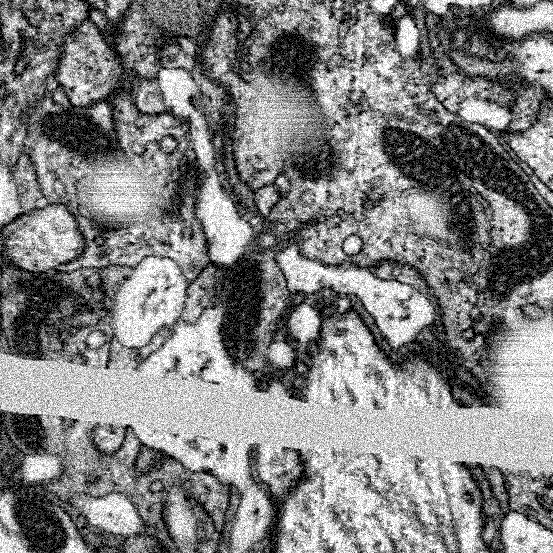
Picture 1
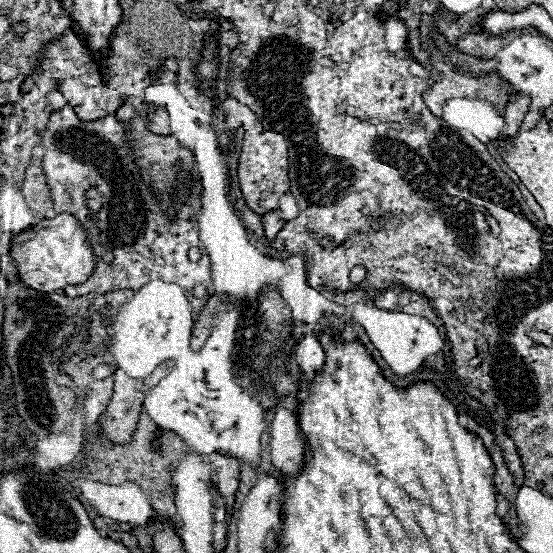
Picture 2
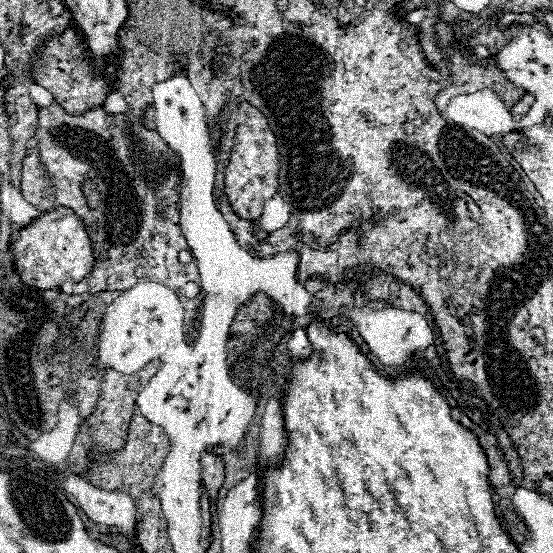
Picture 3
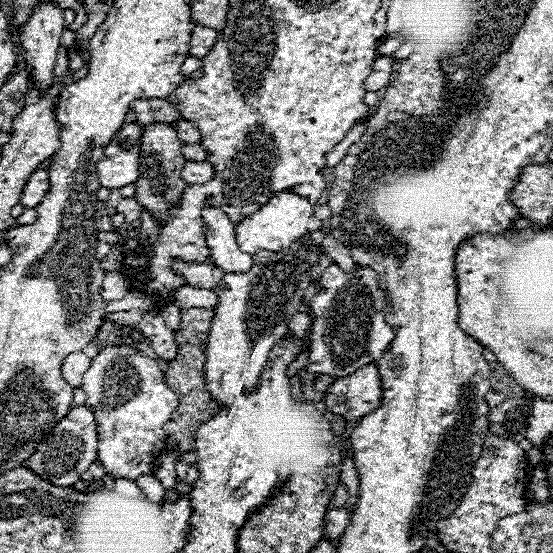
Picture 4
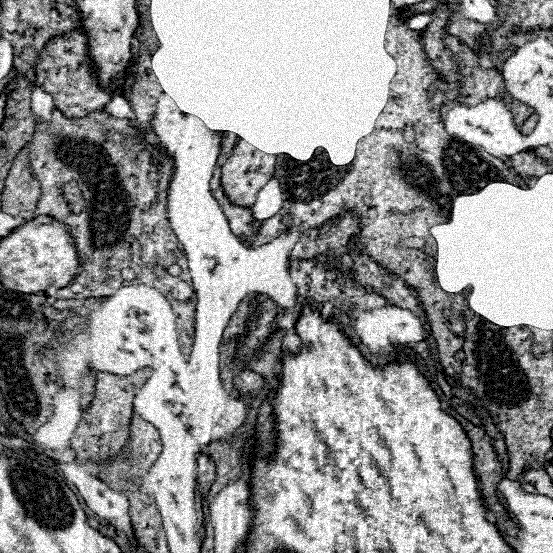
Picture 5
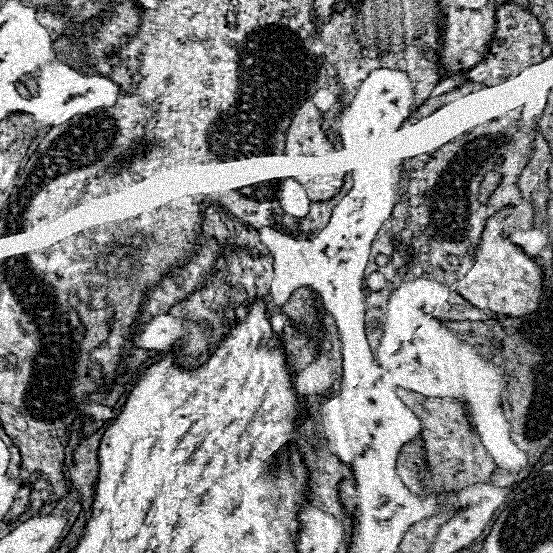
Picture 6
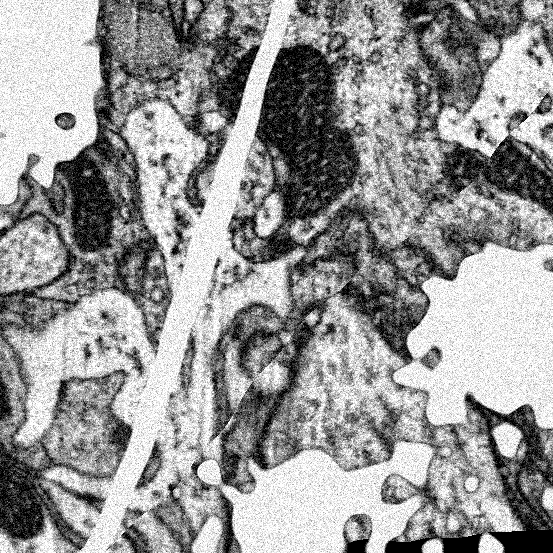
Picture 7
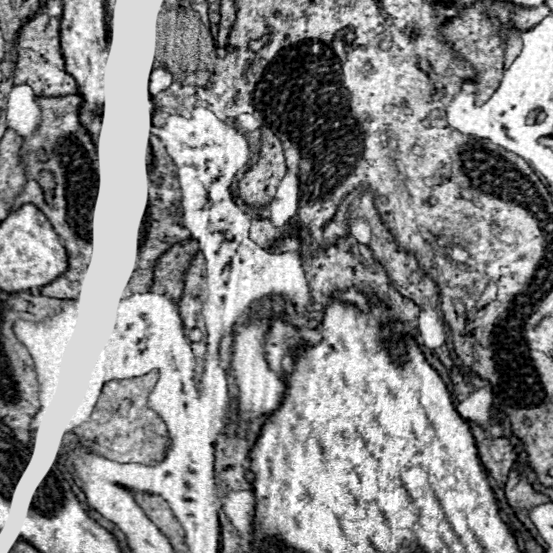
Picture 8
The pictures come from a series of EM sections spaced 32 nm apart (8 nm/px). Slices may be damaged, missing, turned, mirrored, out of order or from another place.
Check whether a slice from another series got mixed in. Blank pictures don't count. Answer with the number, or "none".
4

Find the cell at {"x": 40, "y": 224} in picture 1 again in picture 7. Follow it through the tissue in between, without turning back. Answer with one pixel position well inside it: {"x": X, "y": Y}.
{"x": 29, "y": 255}

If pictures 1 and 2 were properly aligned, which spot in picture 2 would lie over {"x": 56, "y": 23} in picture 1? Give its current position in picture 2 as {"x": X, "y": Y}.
{"x": 43, "y": 34}

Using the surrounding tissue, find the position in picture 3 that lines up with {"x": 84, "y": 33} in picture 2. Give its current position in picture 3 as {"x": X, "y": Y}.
{"x": 89, "y": 32}

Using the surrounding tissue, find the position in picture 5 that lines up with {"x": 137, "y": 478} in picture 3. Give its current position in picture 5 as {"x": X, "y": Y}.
{"x": 135, "y": 473}

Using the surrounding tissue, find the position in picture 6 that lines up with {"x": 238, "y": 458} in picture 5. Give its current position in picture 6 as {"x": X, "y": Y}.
{"x": 306, "y": 480}

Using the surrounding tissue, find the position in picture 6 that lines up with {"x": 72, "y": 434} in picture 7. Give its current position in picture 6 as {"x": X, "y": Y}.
{"x": 464, "y": 452}

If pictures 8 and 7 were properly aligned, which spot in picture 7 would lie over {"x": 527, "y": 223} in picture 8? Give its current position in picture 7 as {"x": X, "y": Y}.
{"x": 547, "y": 220}

